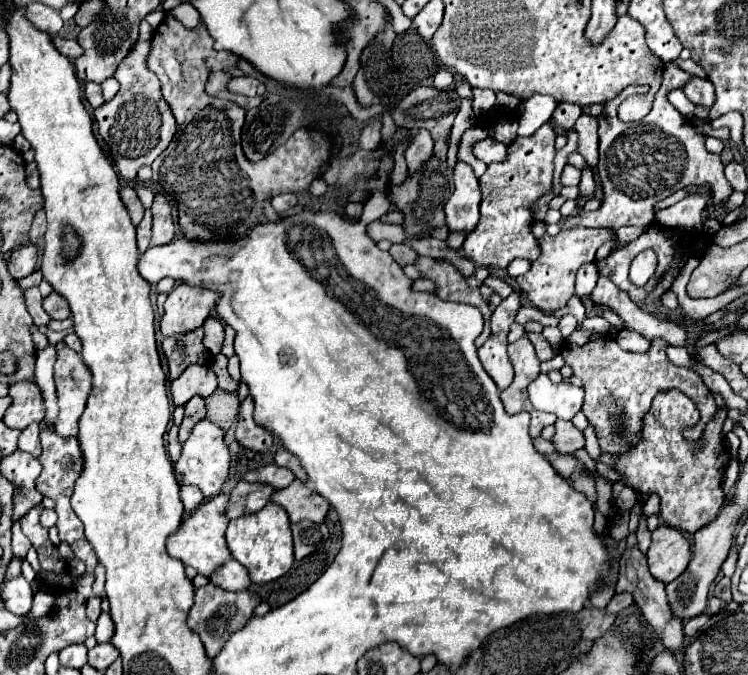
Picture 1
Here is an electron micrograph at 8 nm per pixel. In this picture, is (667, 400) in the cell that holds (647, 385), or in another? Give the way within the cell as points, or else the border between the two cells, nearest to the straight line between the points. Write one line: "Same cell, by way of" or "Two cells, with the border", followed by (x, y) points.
Two cells, with the border (649, 411), (654, 397), (658, 393), (662, 393), (662, 391), (670, 391), (670, 389), (676, 388), (686, 394)

